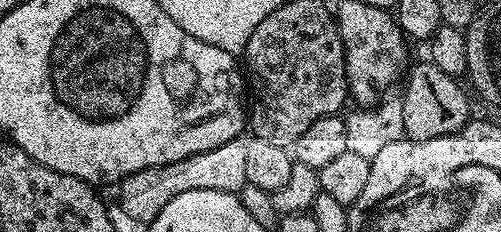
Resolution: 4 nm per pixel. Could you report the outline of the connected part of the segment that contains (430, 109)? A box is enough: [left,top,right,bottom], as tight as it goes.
[400,63,471,141]

